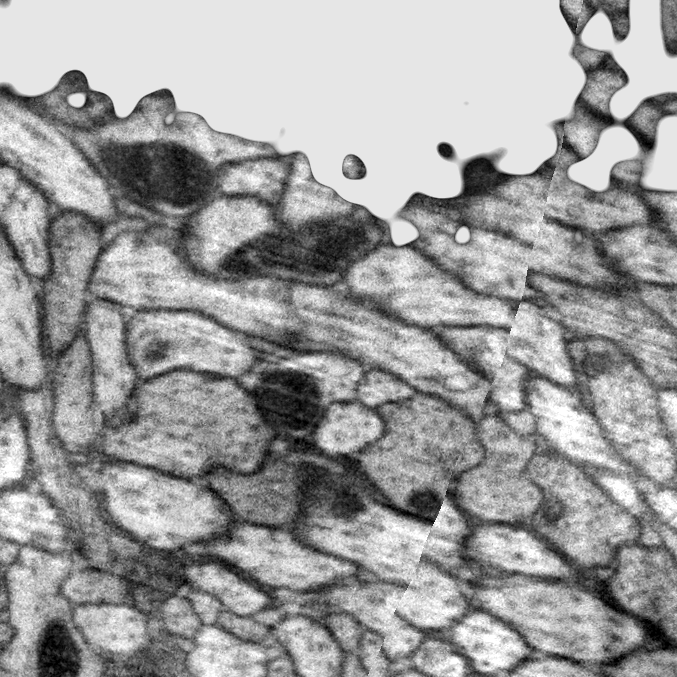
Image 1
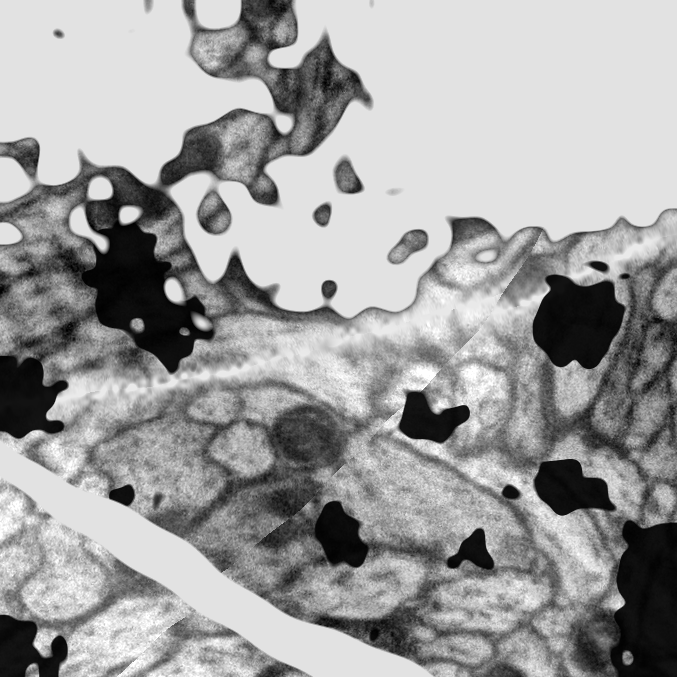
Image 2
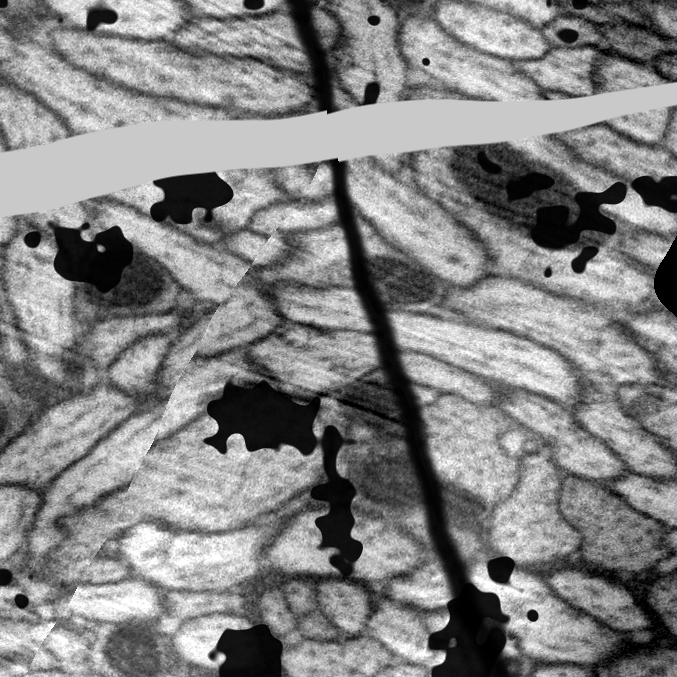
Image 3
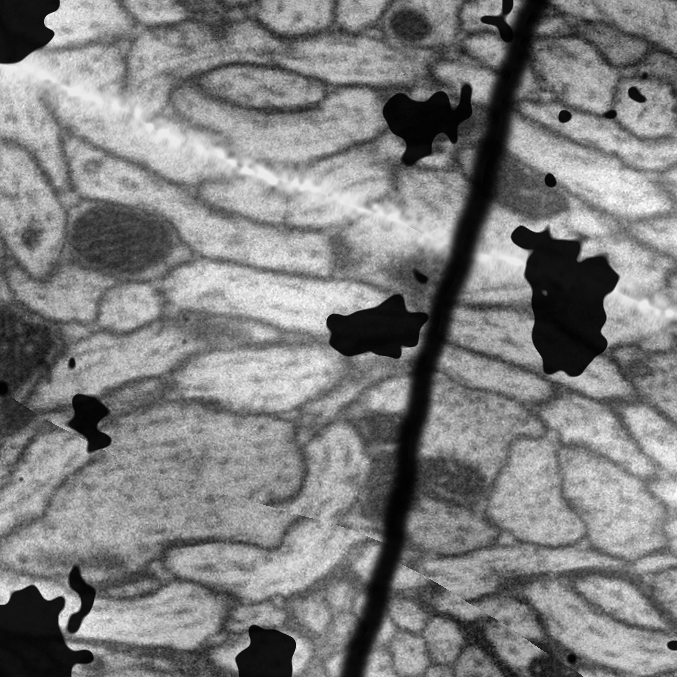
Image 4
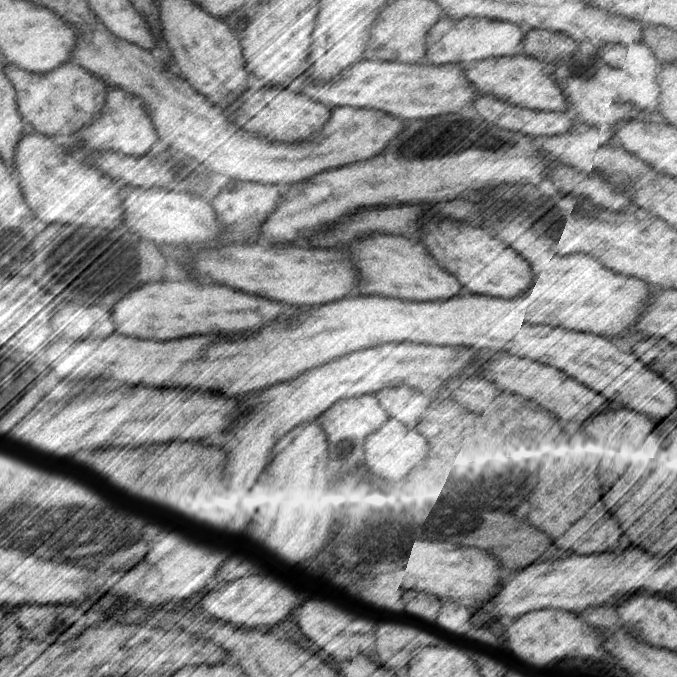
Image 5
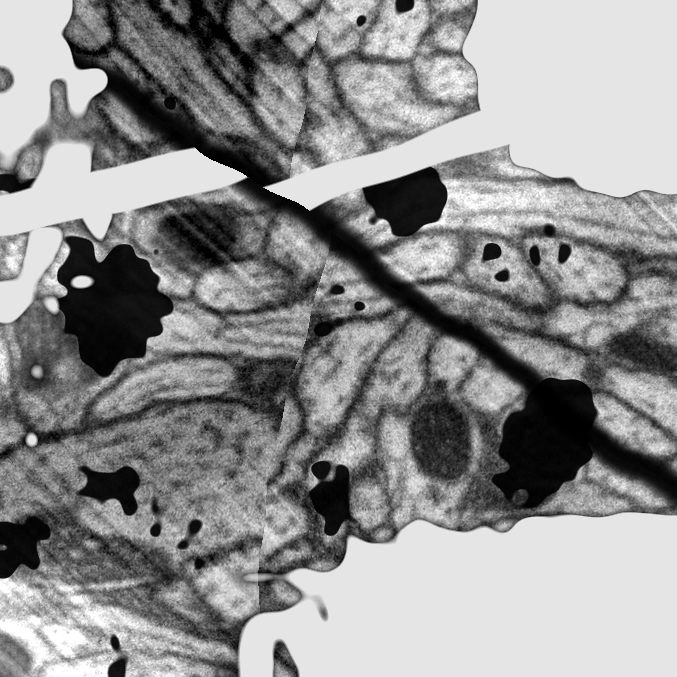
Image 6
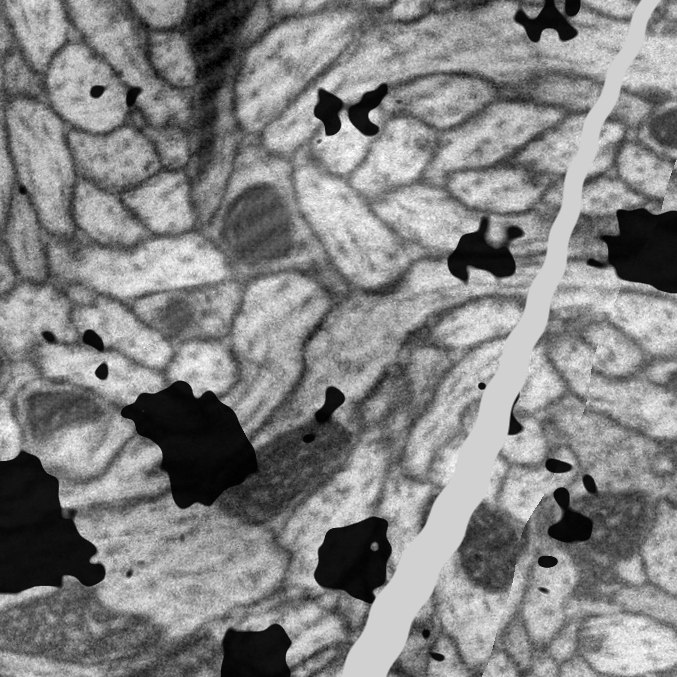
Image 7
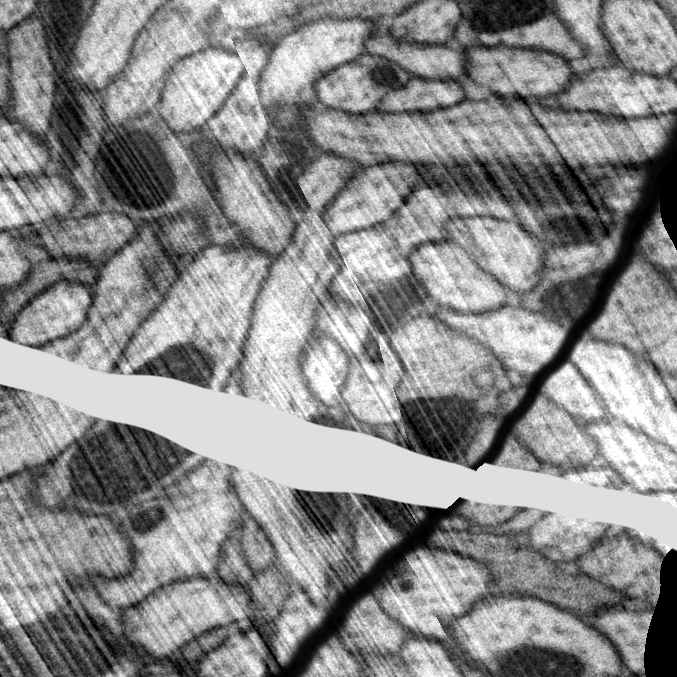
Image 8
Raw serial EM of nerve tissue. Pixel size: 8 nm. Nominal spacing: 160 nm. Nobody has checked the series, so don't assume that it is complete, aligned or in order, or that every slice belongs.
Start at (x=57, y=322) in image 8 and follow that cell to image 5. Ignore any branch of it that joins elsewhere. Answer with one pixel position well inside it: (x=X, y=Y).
(x=161, y=311)

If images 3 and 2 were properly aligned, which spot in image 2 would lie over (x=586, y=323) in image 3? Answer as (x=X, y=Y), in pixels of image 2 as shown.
(x=77, y=307)

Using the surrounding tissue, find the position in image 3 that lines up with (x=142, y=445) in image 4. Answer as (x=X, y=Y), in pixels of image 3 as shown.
(x=165, y=443)

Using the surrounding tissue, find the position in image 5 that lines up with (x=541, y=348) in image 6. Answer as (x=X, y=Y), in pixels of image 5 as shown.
(x=478, y=349)

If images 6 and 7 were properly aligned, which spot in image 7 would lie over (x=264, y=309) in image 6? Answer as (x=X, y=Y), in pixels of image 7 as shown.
(x=257, y=395)

